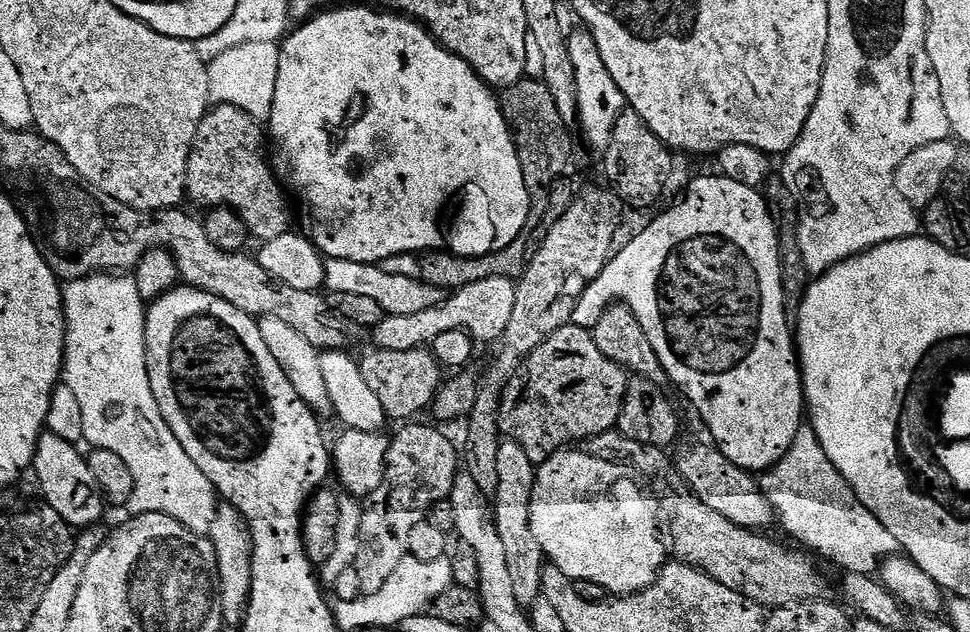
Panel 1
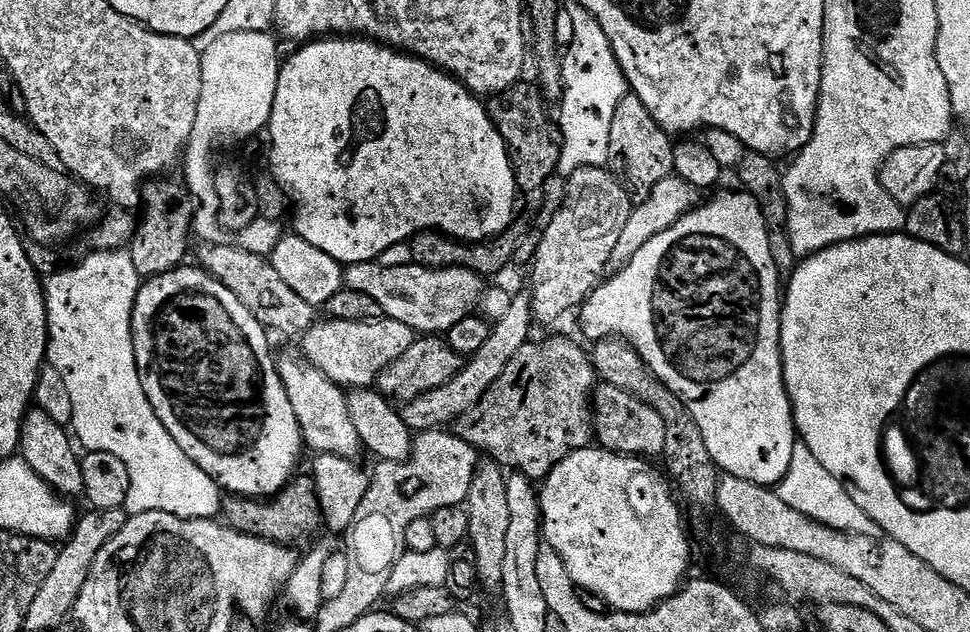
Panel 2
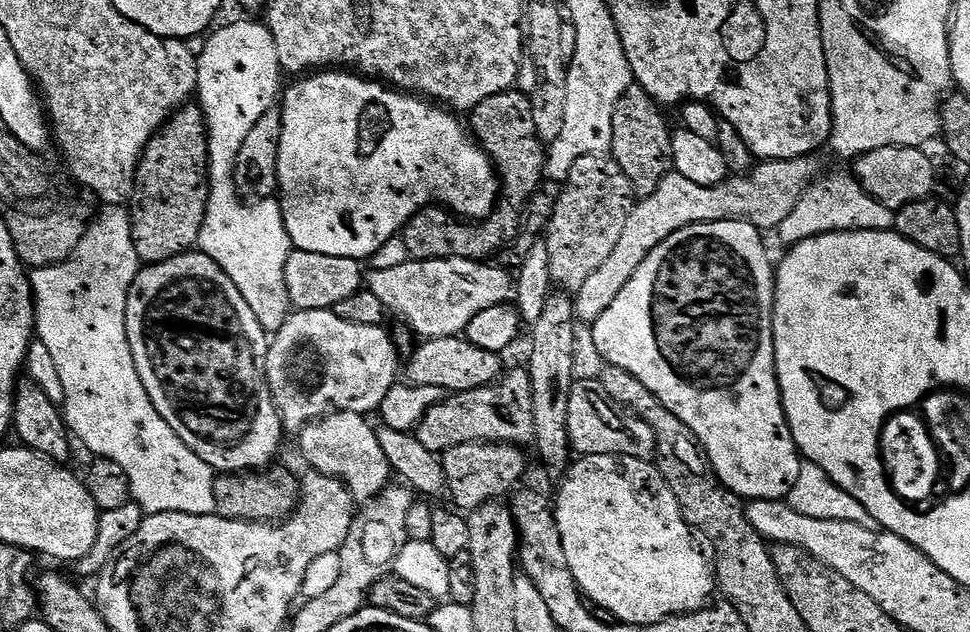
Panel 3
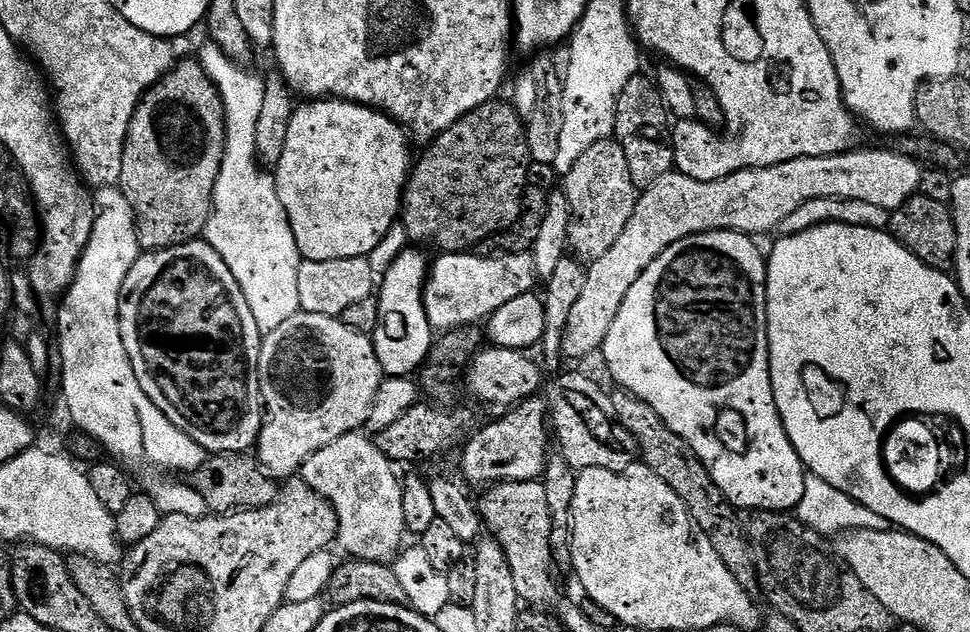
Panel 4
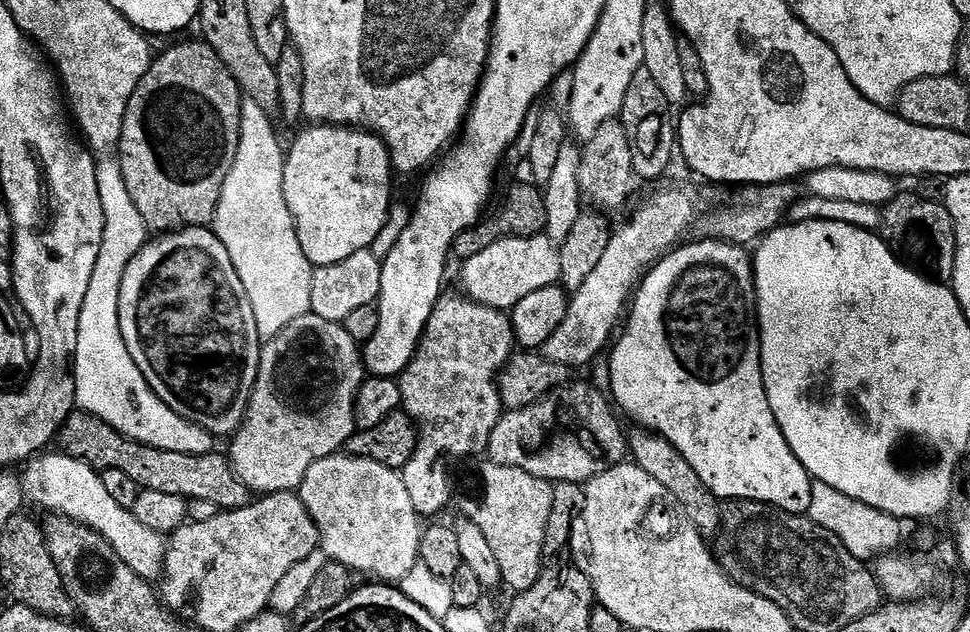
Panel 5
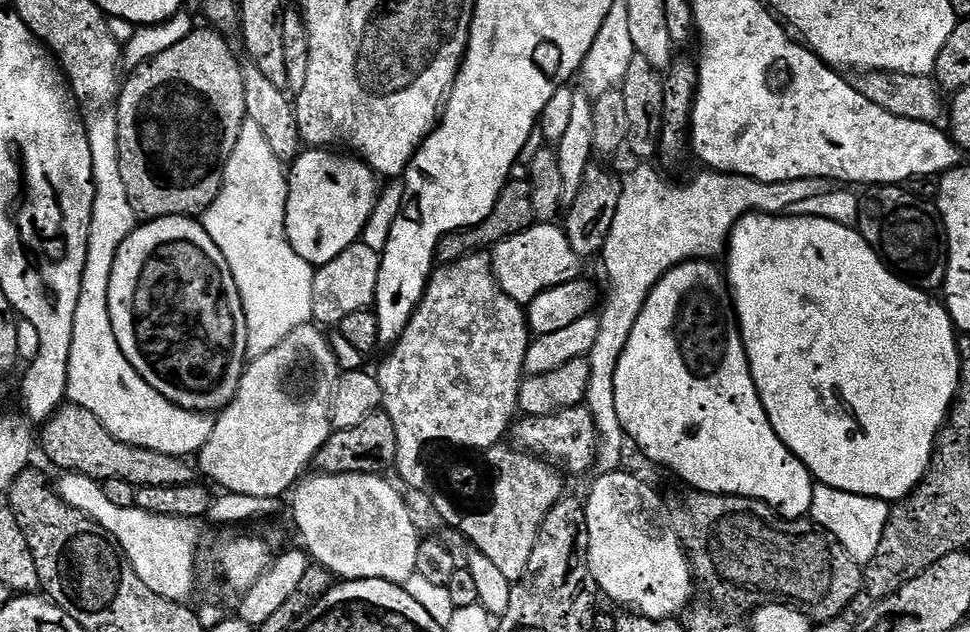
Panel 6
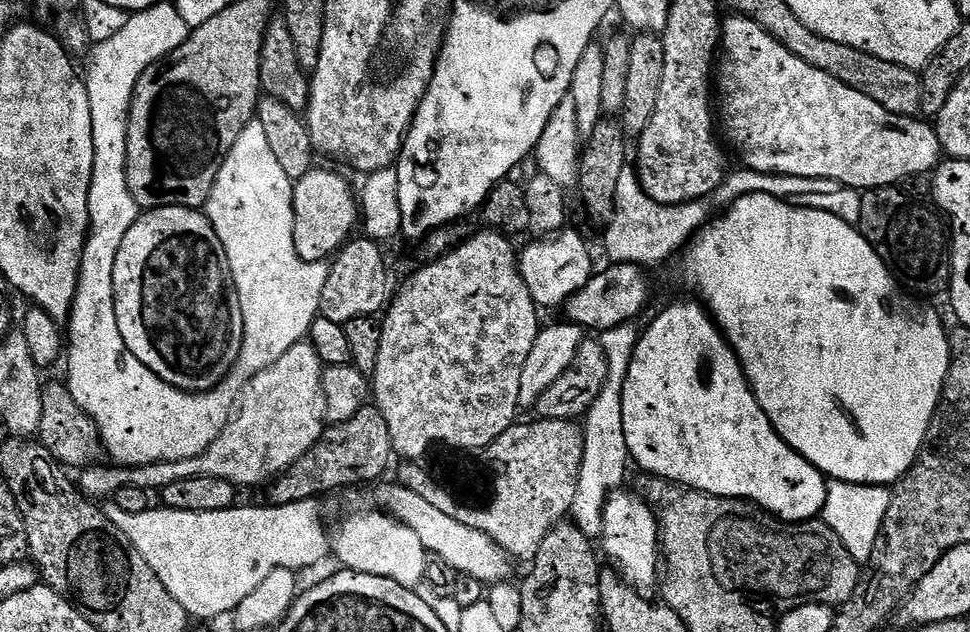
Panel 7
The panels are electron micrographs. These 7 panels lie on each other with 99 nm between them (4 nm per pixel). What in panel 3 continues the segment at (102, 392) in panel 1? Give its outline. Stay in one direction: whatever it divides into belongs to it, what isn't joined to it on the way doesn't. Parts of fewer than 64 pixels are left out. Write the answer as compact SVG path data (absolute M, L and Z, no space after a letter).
M119 204L101 209L100 217L89 223L82 242L78 242L63 264L33 268L30 272L32 296L36 300L36 336L50 350L54 368L62 378L64 423L69 433L93 452L93 457L113 460L126 470L126 478L130 478L132 487L132 500L145 514L177 512L211 516L216 511L214 469L202 462L202 458L198 458L198 454L194 454L194 450L190 450L190 446L170 430L162 414L158 414L154 402L150 402L146 394L146 386L142 386L142 378L138 378L134 354L126 338L126 298L142 267L138 250L134 250L129 209Z

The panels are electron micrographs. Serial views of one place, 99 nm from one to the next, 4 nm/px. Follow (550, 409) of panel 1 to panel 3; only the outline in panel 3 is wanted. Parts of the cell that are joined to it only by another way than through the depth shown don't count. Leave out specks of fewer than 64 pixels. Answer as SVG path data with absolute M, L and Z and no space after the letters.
M527 367L512 368L509 372L507 369L506 375L494 384L454 392L439 400L430 410L426 410L426 418L422 418L414 435L422 446L426 446L426 450L437 454L463 444L531 445L535 438L534 403Z

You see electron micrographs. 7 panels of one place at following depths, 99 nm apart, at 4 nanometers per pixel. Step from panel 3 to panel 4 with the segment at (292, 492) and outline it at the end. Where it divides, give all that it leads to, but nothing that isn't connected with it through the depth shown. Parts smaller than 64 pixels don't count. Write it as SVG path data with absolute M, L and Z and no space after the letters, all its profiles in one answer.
M239 452L209 455L204 465L196 469L190 483L206 502L209 513L218 516L265 508L276 502L278 493L277 481L261 468L259 461Z

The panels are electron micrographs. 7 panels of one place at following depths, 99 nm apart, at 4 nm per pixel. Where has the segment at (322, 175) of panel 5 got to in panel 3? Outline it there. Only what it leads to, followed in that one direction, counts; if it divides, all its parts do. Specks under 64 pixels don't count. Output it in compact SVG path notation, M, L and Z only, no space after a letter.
M320 70L315 74L305 75L297 84L287 85L286 91L282 96L282 107L280 108L280 117L282 118L282 138L280 139L280 149L278 150L278 203L282 214L284 215L284 225L288 231L288 236L292 239L293 249L297 252L309 252L310 254L330 254L334 258L354 258L355 260L364 262L374 255L378 250L382 250L382 246L386 246L386 242L390 242L390 238L401 235L404 228L410 222L410 218L414 218L414 214L418 214L421 210L427 209L431 200L437 200L440 204L445 204L452 212L457 212L457 217L467 218L469 221L475 222L484 220L494 209L498 199L498 177L495 168L492 167L492 160L487 156L476 142L476 137L462 123L459 115L453 114L451 111L445 110L443 107L437 106L435 103L429 102L427 99L421 98L419 95L411 92L401 92L391 86L385 86L383 83L377 82L372 78L365 78L352 70Z

